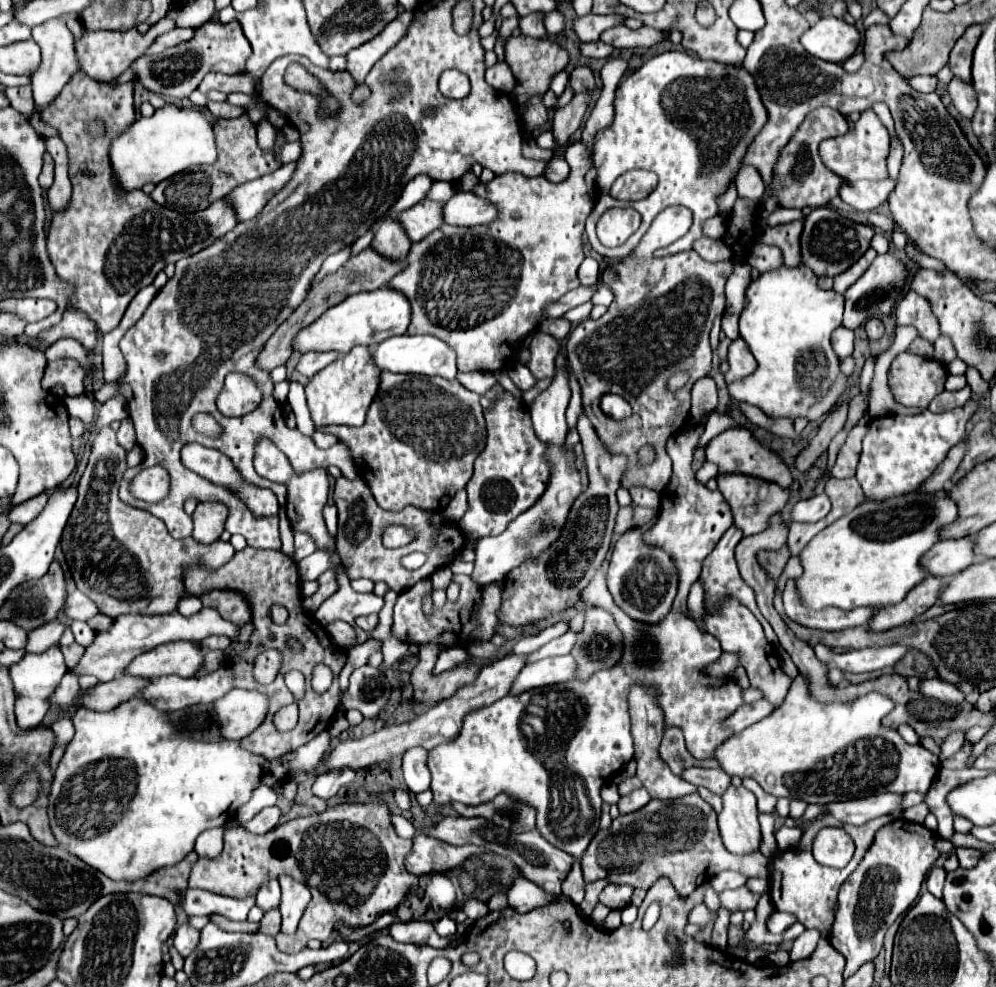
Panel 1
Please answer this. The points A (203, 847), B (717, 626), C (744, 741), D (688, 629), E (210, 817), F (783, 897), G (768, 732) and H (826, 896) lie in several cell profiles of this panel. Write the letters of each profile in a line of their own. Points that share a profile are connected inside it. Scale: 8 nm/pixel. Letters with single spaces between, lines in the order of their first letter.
A
B
C G
D
E
F H

